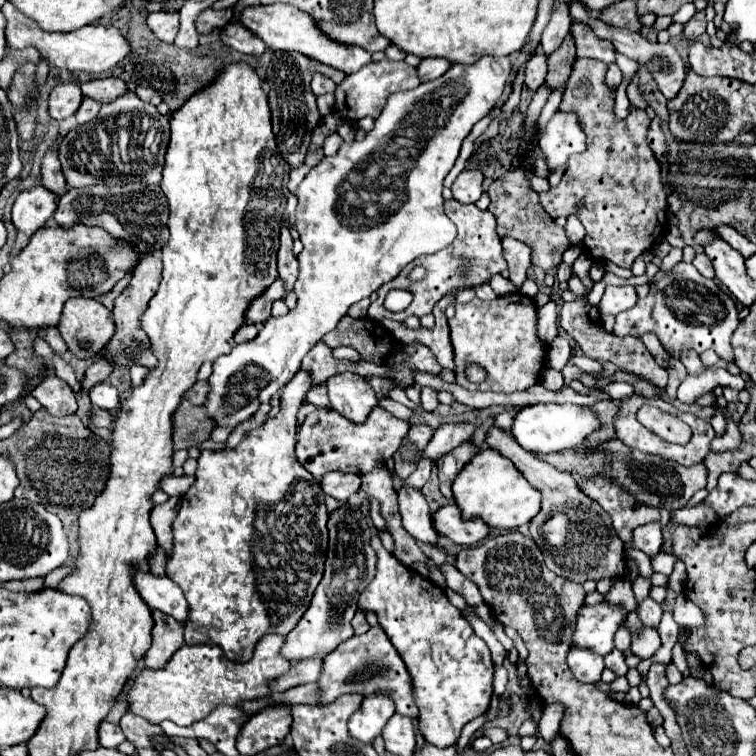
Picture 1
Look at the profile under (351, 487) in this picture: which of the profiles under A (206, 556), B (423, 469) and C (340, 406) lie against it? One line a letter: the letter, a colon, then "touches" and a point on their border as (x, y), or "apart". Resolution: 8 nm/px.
A: touches (321, 487)
B: apart
C: apart

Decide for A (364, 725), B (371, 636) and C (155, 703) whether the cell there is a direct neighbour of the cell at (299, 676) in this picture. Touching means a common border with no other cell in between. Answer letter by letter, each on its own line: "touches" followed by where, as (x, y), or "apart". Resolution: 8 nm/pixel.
A: apart
B: touches (320, 670)
C: touches (276, 677)

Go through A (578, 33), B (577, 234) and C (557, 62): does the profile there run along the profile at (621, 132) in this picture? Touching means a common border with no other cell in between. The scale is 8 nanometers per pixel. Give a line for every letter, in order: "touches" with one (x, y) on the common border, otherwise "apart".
A: touches (594, 59)
B: touches (581, 225)
C: touches (570, 72)

